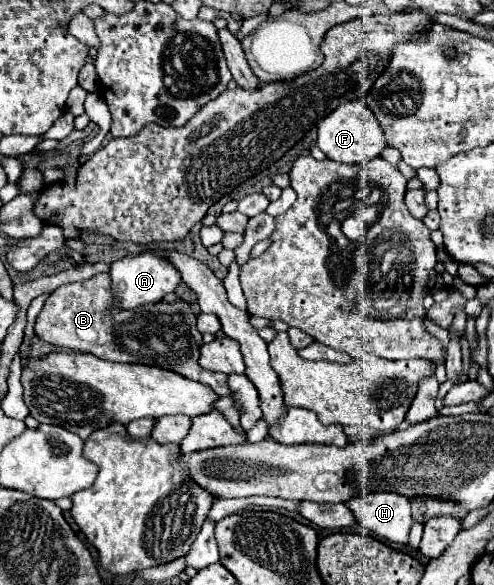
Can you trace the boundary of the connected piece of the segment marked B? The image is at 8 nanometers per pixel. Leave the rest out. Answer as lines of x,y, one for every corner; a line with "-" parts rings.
97,273
87,281
61,285
49,295
41,313
37,315
33,327
35,337
57,347
91,353
99,359
163,367
187,379
209,385
217,395
229,393
225,373
211,373
199,365
199,349
203,345
203,335
197,331
197,311
189,301
159,301
153,305
141,305
141,309
113,309
113,313
105,313
111,303
113,293
109,289
107,273

